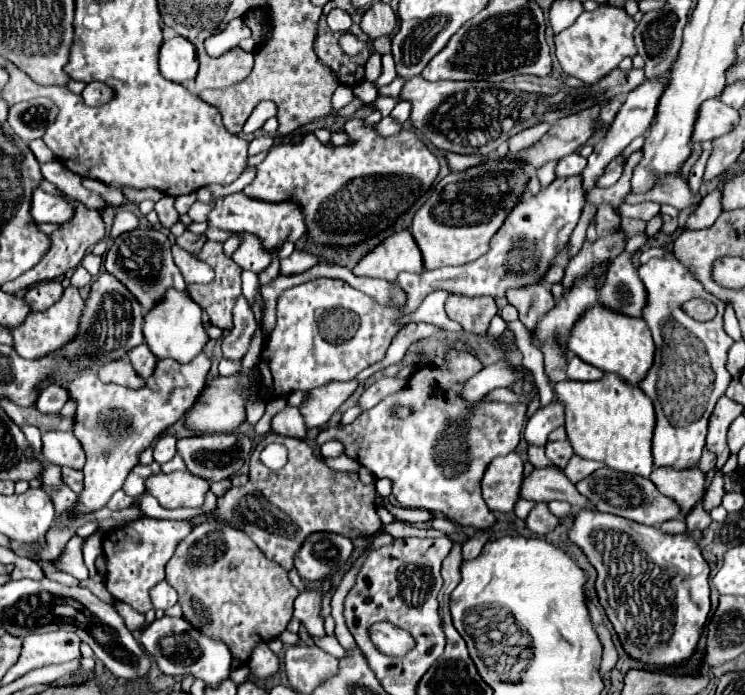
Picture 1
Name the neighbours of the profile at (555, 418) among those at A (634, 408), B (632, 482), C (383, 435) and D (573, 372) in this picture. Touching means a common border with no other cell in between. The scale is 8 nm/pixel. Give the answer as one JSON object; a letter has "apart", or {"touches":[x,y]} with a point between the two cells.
{"A":{"touches":[563,410]},"B":"apart","C":{"touches":[522,427]},"D":"apart"}

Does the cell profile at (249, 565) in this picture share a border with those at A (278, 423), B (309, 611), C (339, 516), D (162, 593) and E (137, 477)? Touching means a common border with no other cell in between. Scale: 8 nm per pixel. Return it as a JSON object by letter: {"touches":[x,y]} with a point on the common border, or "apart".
{"A":"apart","B":{"touches":[293,604]},"C":{"touches":[252,542]},"D":{"touches":[173,589]},"E":"apart"}

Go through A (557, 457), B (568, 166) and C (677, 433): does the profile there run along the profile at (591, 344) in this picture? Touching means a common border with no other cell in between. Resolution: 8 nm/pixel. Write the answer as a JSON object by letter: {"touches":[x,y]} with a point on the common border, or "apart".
{"A":"apart","B":"apart","C":{"touches":[654,348]}}

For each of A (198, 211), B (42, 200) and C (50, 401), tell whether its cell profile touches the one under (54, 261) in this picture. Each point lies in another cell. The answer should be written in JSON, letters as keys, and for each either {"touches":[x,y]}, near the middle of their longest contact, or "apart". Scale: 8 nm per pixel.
{"A":"apart","B":{"touches":[60,198]},"C":"apart"}

